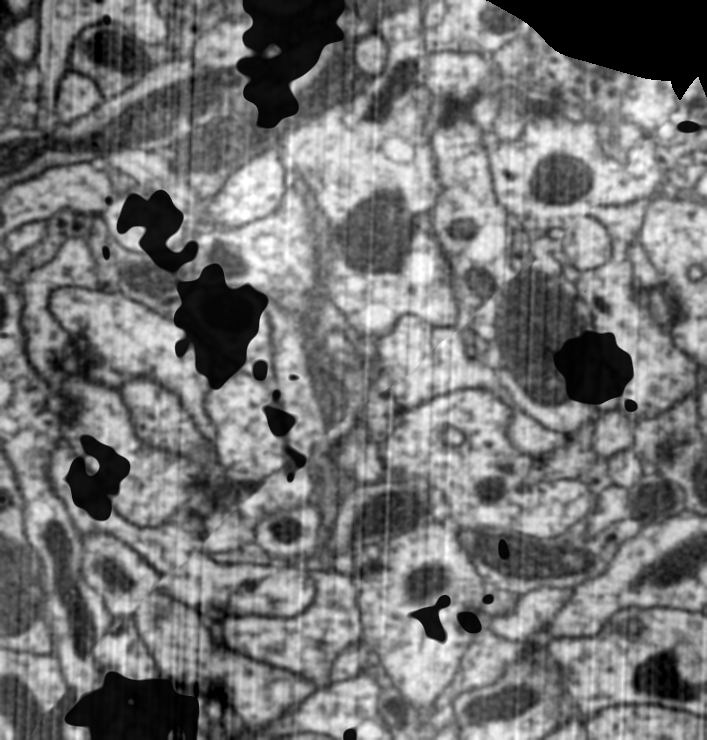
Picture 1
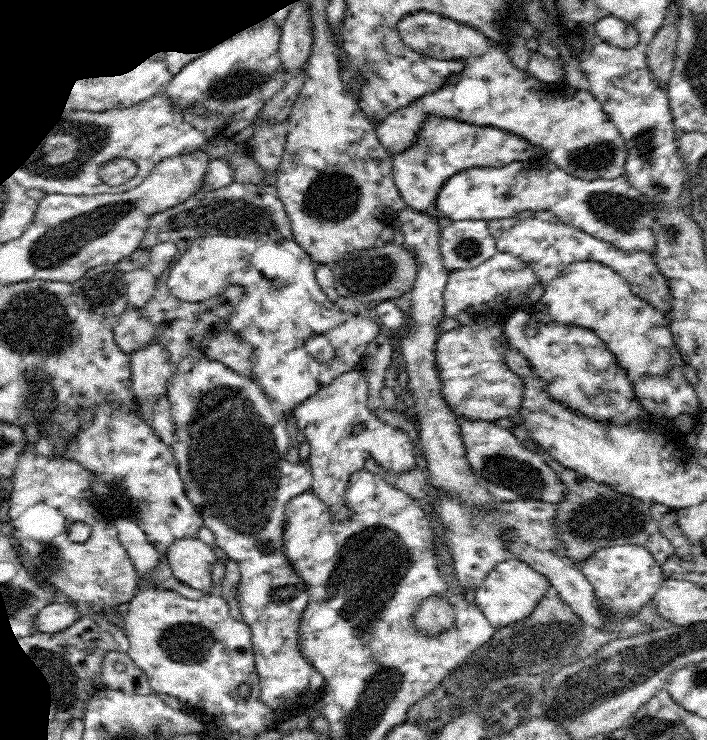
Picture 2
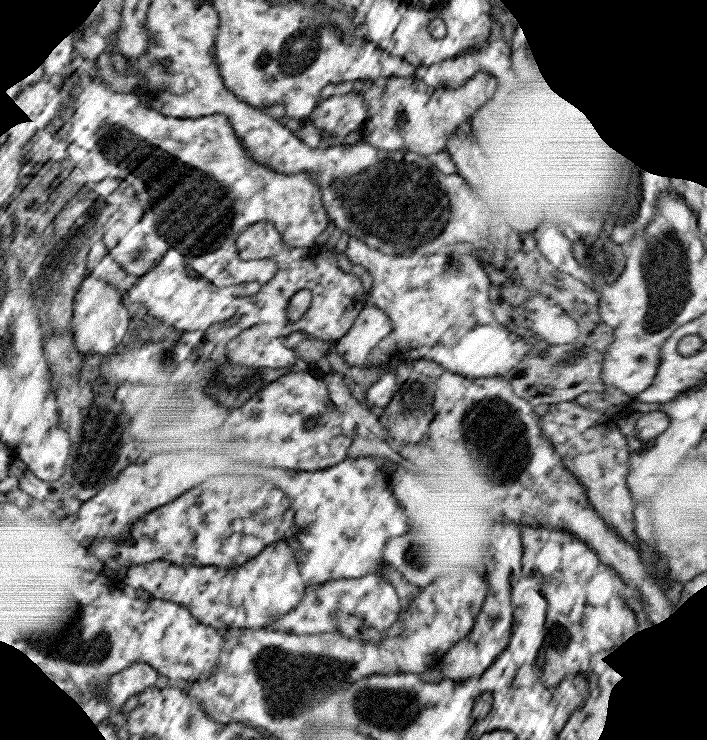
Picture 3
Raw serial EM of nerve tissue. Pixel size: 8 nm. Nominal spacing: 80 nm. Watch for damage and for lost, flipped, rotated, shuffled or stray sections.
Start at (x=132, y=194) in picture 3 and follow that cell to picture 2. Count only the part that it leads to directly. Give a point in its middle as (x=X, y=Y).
(x=433, y=616)

